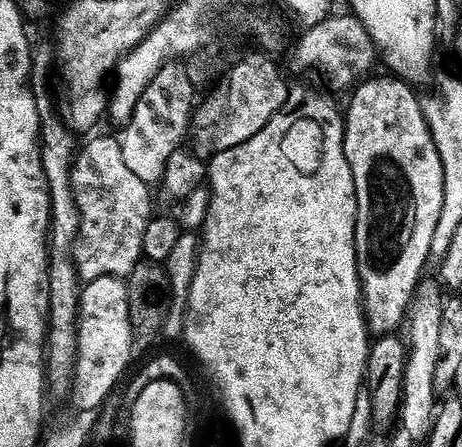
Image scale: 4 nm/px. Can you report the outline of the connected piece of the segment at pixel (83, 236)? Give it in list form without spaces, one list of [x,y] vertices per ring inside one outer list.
[[[98,135],[86,144],[81,144],[74,157],[74,168],[70,170],[70,180],[74,190],[74,203],[78,206],[78,239],[74,242],[72,262],[79,279],[89,281],[96,277],[129,276],[143,258],[144,229],[152,217],[150,211],[151,188],[124,161],[121,142],[110,135]]]

